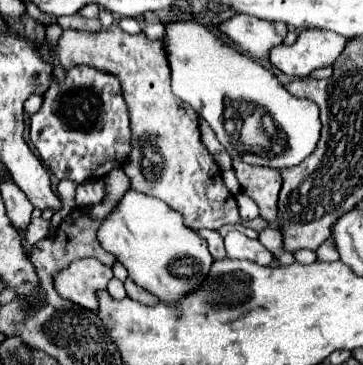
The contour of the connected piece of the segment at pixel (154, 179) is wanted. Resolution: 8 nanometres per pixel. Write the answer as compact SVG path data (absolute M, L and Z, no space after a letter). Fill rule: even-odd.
M117 24L99 34L79 34L65 30L57 48L47 46L47 58L59 56L65 68L91 64L115 74L121 82L131 120L131 152L123 164L123 172L131 180L131 190L151 194L173 210L181 212L183 222L191 230L219 230L225 224L243 222L235 196L225 188L219 168L199 138L199 122L195 110L171 92L169 66L161 40L147 40L145 34L125 34Z

